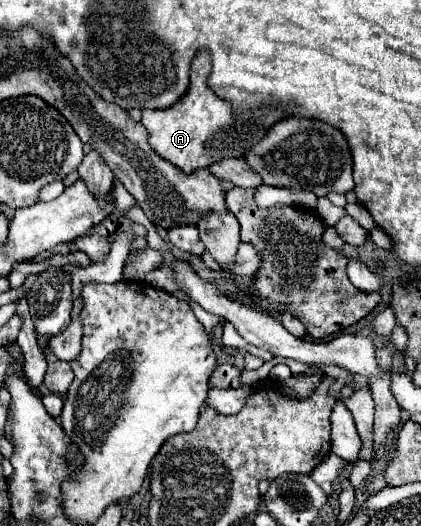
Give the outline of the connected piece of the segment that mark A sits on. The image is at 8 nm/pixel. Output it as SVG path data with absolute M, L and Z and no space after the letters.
M200 51L192 61L190 89L184 95L184 103L176 103L166 111L142 111L142 125L148 129L150 147L184 173L194 173L196 169L208 167L208 163L220 161L224 157L242 157L244 151L254 145L254 141L264 137L264 131L270 129L272 123L284 119L284 113L268 107L234 115L230 105L206 87L208 73L210 57L206 51Z

